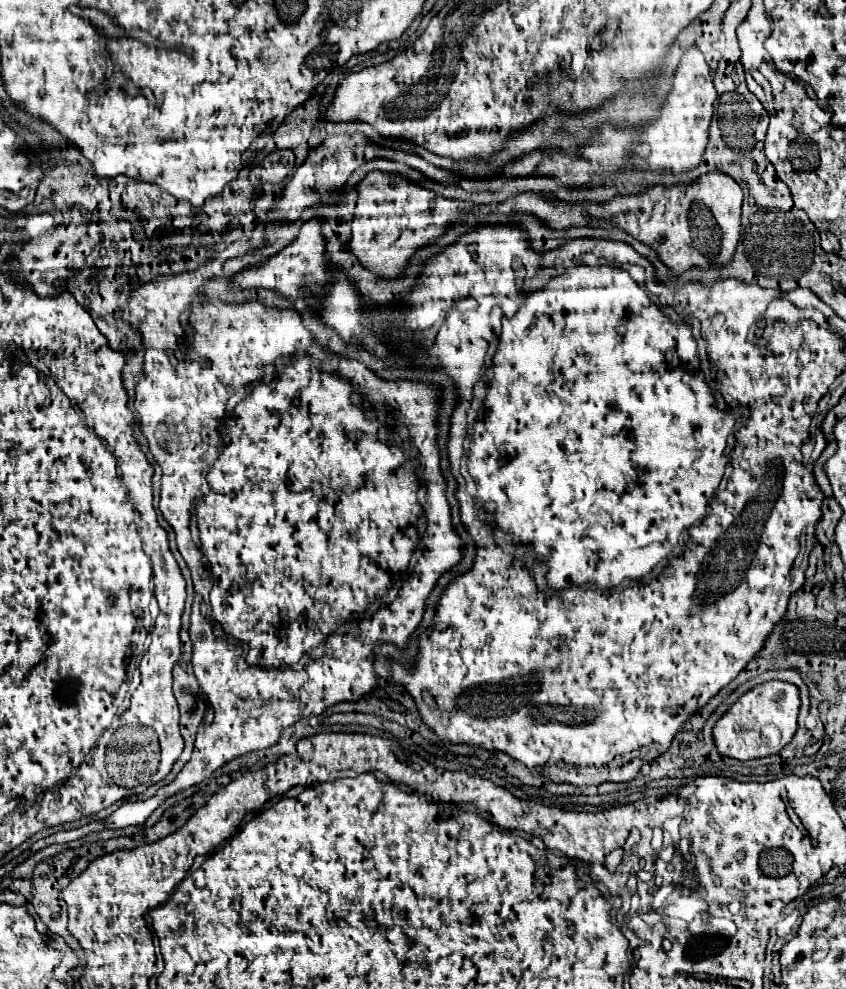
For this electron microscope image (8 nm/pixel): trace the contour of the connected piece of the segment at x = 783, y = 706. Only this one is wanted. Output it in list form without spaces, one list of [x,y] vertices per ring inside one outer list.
[[[769,680],[747,694],[743,694],[715,724],[713,738],[721,754],[737,760],[753,760],[777,754],[785,748],[797,732],[797,714],[799,714],[799,688],[791,682]]]

